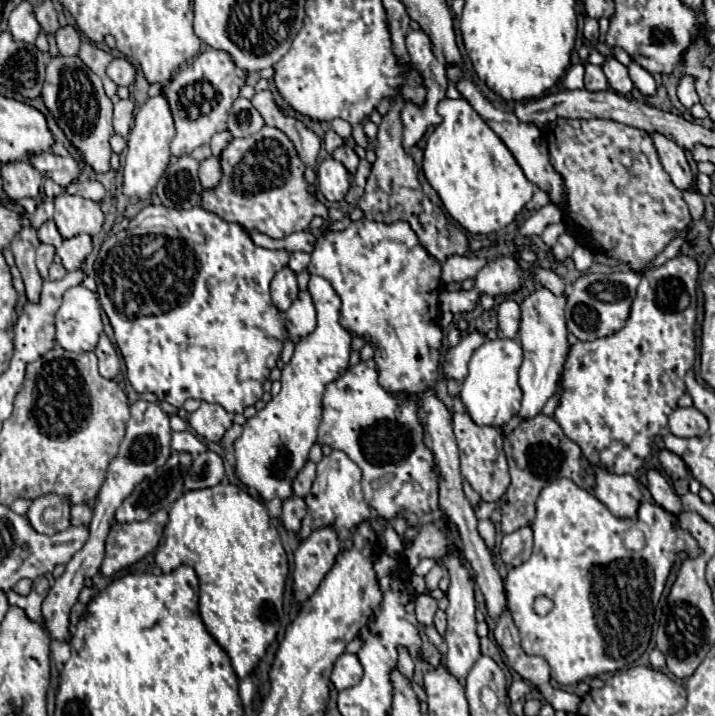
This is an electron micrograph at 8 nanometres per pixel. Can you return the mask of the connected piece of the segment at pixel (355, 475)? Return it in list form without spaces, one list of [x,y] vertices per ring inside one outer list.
[[[334,449],[330,455],[324,455],[322,461],[318,463],[318,471],[316,471],[316,481],[312,485],[310,495],[304,499],[308,505],[308,515],[302,521],[302,529],[298,533],[298,539],[302,541],[304,537],[308,537],[310,531],[324,527],[324,525],[334,525],[336,531],[340,533],[340,539],[344,541],[344,547],[352,545],[352,529],[370,517],[370,507],[364,501],[362,489],[360,489],[360,469],[354,461],[350,461],[350,457],[338,449]]]

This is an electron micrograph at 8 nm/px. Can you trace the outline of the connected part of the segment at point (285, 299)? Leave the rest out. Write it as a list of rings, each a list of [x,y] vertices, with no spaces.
[[[288,267],[280,269],[270,283],[270,297],[278,311],[286,311],[299,293],[296,273]]]

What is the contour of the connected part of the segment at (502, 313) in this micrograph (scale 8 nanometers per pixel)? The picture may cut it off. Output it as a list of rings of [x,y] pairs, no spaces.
[[[502,299],[500,305],[496,307],[498,313],[498,325],[504,333],[504,337],[508,339],[516,339],[518,337],[518,329],[520,329],[520,307],[514,299]]]

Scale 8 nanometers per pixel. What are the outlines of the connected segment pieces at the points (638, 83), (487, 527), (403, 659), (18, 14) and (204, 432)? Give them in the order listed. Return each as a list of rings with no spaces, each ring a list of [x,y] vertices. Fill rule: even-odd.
[[[632,61],[630,67],[628,67],[628,71],[630,71],[630,79],[632,79],[634,87],[636,87],[642,95],[654,95],[654,93],[656,93],[656,81],[654,81],[654,77],[652,77],[646,69],[642,69],[640,65],[636,65],[636,63]]]
[[[490,519],[478,521],[478,531],[480,531],[480,535],[484,537],[486,545],[490,547],[490,551],[492,551],[492,547],[494,547],[494,525],[492,525],[492,521],[490,521]]]
[[[398,647],[398,669],[400,669],[400,673],[404,673],[408,679],[412,679],[414,661],[412,661],[410,653],[408,653],[404,647]]]
[[[22,1],[12,13],[10,13],[10,33],[16,41],[26,41],[26,43],[34,43],[38,33],[42,31],[40,23],[34,17],[34,9],[30,5],[30,1]]]
[[[206,401],[200,403],[200,407],[190,413],[188,417],[188,423],[190,427],[202,435],[206,441],[212,441],[212,443],[220,443],[222,435],[226,433],[226,429],[230,429],[232,425],[232,419],[234,415],[228,413],[224,407],[220,405],[210,405]]]

